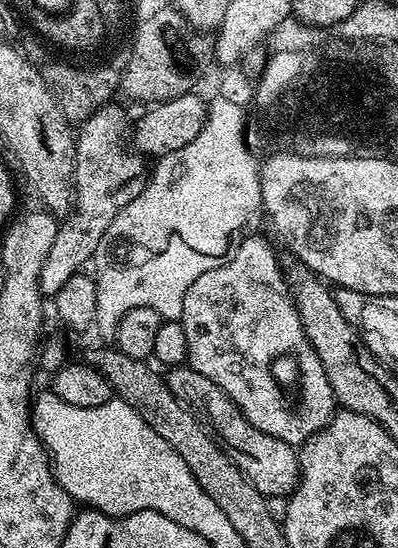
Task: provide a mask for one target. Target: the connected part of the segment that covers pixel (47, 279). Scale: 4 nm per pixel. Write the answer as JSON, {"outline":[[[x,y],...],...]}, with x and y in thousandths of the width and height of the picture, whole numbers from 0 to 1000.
{"outline":[[[271,188],[236,201],[221,215],[201,223],[198,234],[191,237],[193,281],[188,283],[188,319],[183,321],[188,365],[168,401],[156,409],[166,411],[156,418],[151,412],[136,423],[128,453],[118,458],[118,473],[108,473],[106,536],[143,535],[148,524],[158,524],[158,516],[168,516],[168,509],[178,509],[178,502],[206,496],[216,489],[214,482],[244,469],[249,443],[259,436],[269,414],[279,414],[289,392],[299,392],[299,385],[309,385],[309,378],[319,378],[319,370],[329,370],[329,363],[339,363],[339,356],[349,356],[349,349],[359,349],[364,339],[369,301],[364,308],[362,297],[367,299],[367,296],[319,263],[319,252],[329,243],[329,214],[324,221],[322,210],[289,190]]]}

